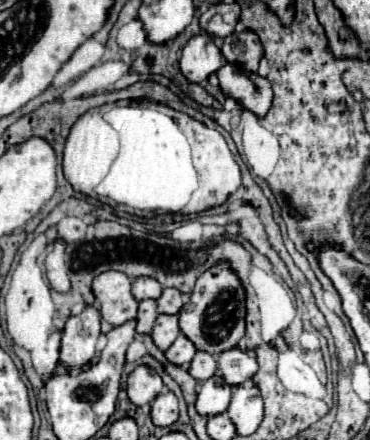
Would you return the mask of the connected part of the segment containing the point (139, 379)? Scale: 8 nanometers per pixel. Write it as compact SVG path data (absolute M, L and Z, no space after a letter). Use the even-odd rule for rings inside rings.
M137 366L127 380L127 394L135 406L151 404L163 392L161 378L147 366Z

